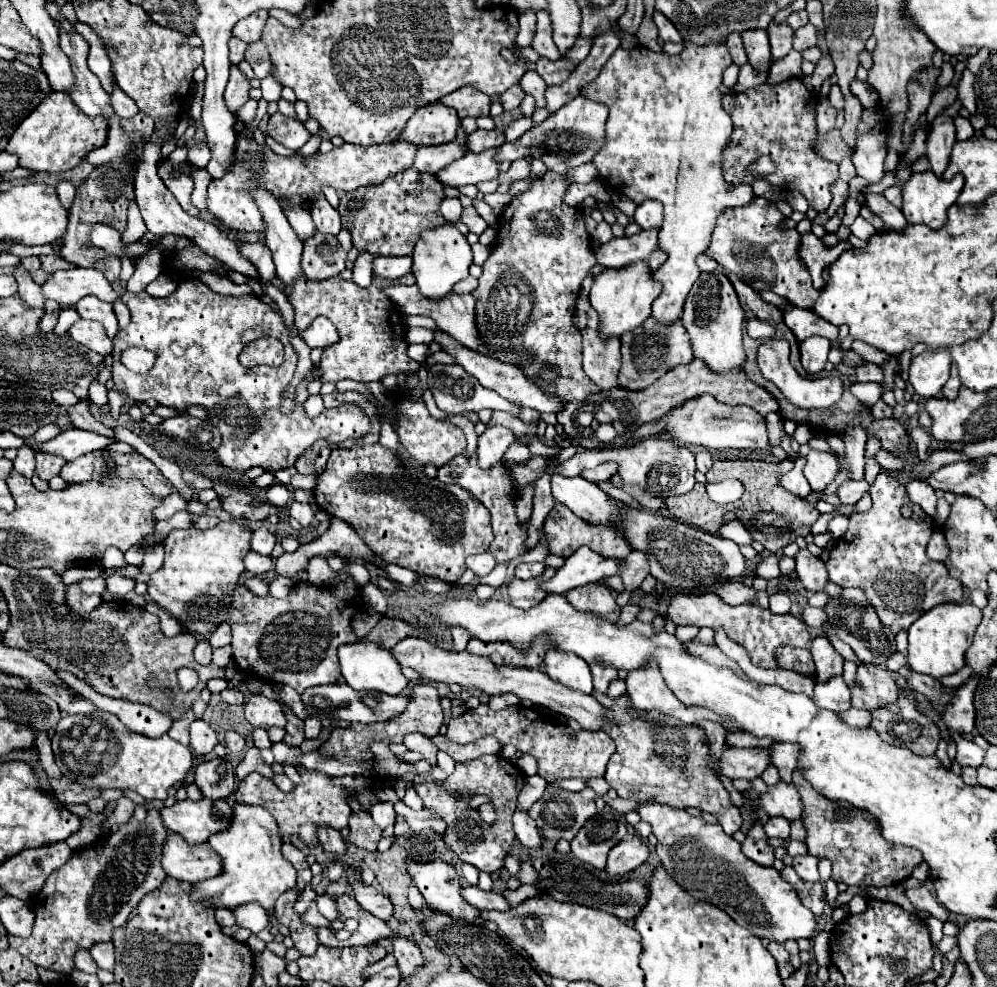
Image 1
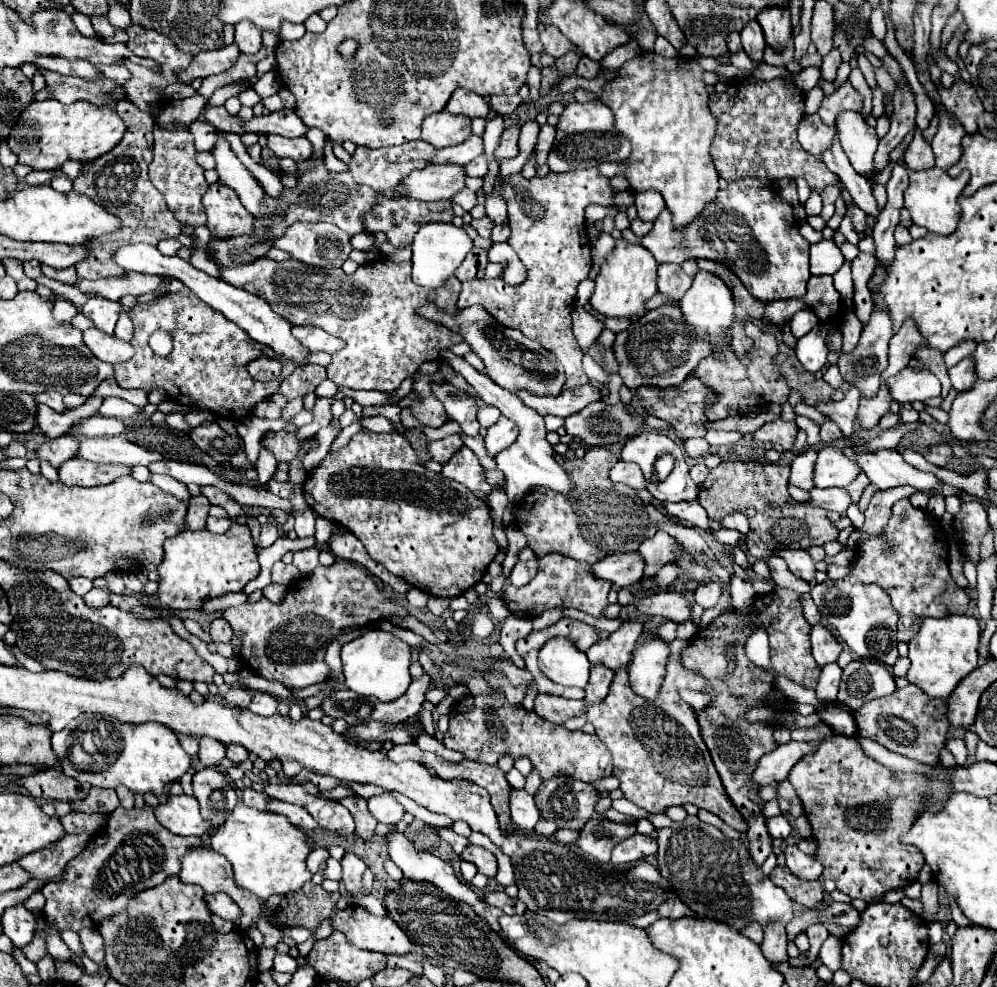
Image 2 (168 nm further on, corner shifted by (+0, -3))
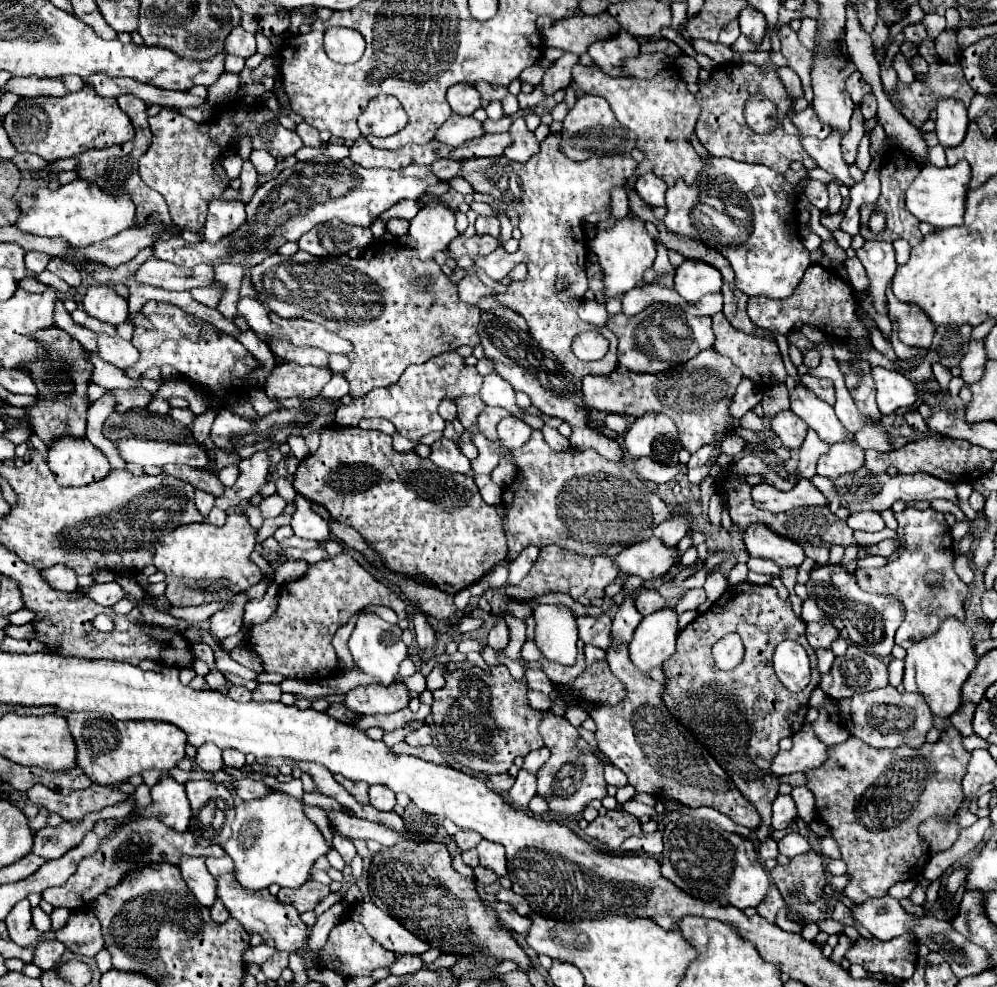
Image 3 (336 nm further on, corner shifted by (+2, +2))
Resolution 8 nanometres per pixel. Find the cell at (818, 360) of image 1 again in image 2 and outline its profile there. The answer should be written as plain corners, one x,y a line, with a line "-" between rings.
817,324
809,334
805,334
803,338
799,338
795,354
799,358
799,362
803,364
803,368
811,374
819,372
825,368
827,364
827,346
825,346
825,334
829,330
823,324

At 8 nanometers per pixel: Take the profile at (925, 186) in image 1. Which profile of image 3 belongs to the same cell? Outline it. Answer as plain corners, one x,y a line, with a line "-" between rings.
959,161
953,167
935,167
931,163
923,165
919,175
915,177
915,181
909,185
907,193
905,193
905,203
907,209
925,223
931,223
933,227
945,229
945,227
955,227
955,225
963,225
963,213
965,213
965,193
969,187
969,177
971,177
971,169
967,161

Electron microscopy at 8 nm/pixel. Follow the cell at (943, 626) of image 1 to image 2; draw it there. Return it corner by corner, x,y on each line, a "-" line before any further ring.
949,616
949,618
925,618
921,630
909,642
911,668
907,680
921,688
929,698
947,700
955,686
977,668
979,660
979,636
981,628
973,616

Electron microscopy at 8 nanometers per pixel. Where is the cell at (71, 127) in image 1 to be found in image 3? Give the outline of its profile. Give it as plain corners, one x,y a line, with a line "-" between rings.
85,85
79,93
67,93
65,97
23,97
11,113
5,115
3,127
19,153
35,153
45,161
59,161
67,157
75,157
89,149
107,149
117,143
125,143
135,135
135,129
129,117
119,109
115,99
99,97
89,85

